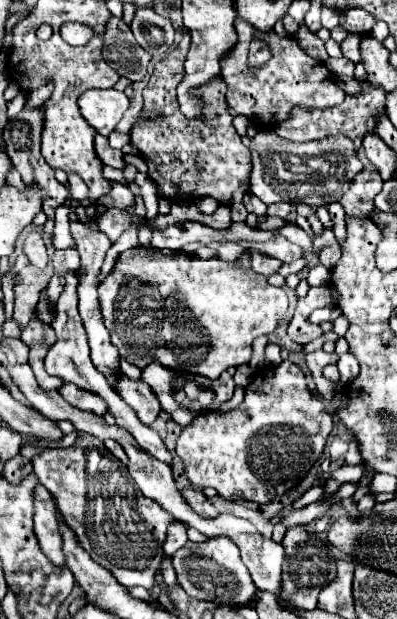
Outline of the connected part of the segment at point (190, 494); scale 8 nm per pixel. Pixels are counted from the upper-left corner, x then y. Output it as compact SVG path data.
M187 486L181 490L185 502L203 518L217 518L219 512L209 504L209 500L203 496L203 492L197 492L193 486Z

